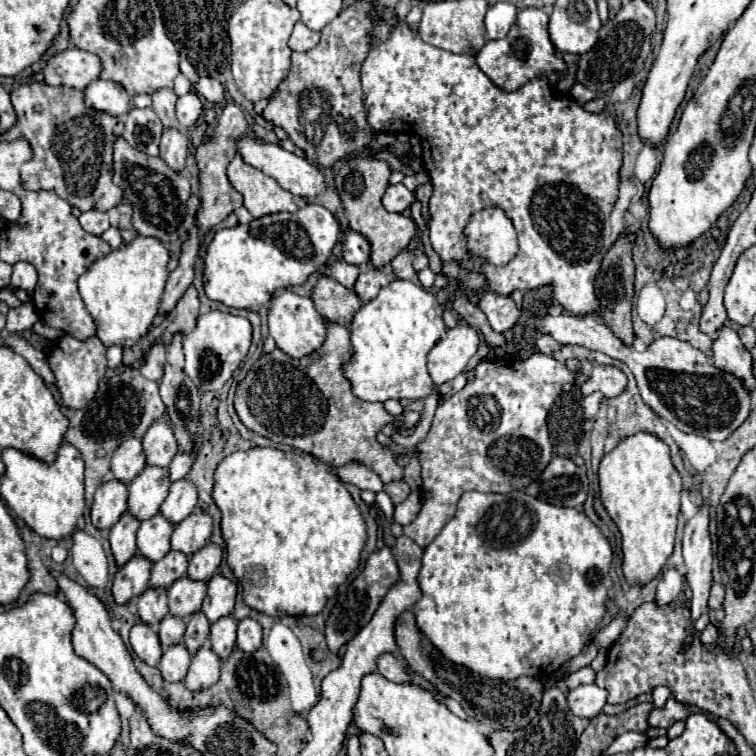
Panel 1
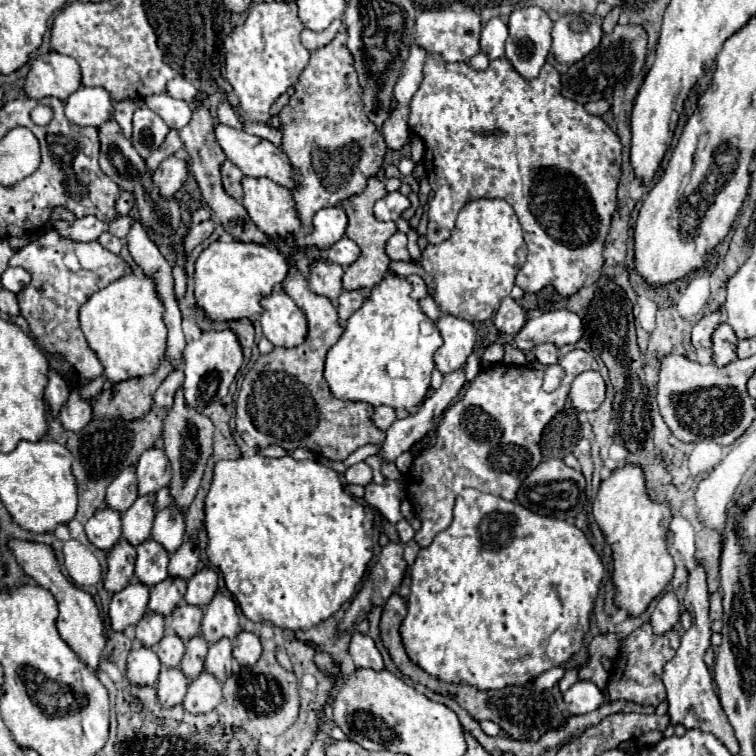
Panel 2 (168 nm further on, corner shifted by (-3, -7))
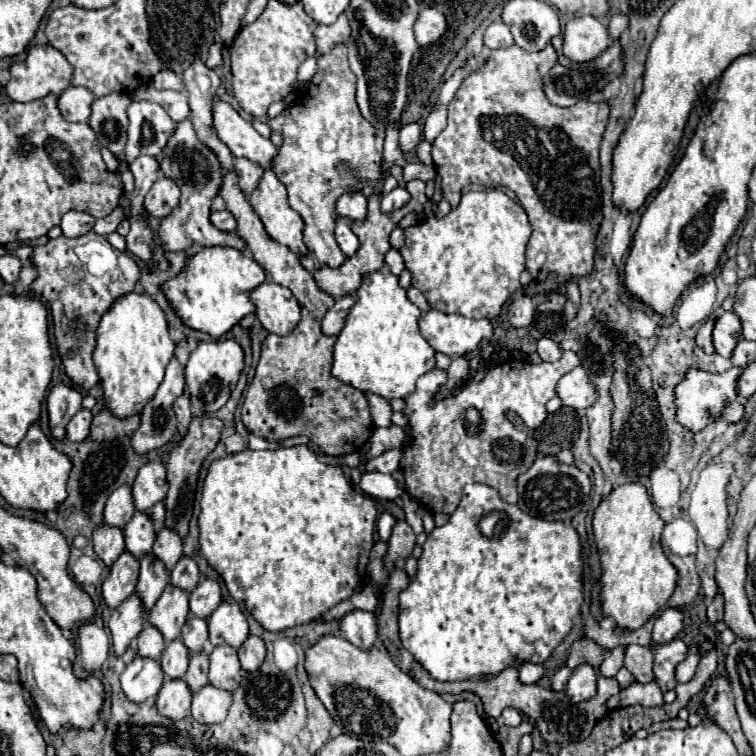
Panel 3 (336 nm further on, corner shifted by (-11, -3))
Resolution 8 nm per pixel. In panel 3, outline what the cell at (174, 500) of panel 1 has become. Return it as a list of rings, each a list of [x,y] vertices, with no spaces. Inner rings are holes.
[[[162,528],[156,536],[152,554],[156,560],[160,560],[164,564],[164,568],[168,572],[172,572],[172,568],[176,566],[176,562],[182,558],[182,540],[180,536],[176,536],[176,532]]]

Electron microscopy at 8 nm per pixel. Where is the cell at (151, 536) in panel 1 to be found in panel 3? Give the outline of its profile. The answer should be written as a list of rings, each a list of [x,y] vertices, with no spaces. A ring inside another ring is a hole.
[[[152,554],[144,556],[140,560],[140,576],[136,584],[136,594],[140,596],[144,606],[144,616],[160,598],[160,592],[164,590],[166,582],[168,582],[168,572],[164,570],[164,564],[160,564]]]

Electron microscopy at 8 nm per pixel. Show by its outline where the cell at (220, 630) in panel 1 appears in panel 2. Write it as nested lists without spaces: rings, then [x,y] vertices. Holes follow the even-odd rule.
[[[222,638],[210,644],[204,668],[212,672],[220,682],[224,682],[232,674],[232,660],[232,642],[228,638]]]

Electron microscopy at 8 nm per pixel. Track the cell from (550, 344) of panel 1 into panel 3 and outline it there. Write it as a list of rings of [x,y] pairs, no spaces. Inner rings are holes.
[[[540,338],[538,340],[538,356],[544,360],[544,362],[556,362],[560,358],[560,348],[554,340],[550,338]]]

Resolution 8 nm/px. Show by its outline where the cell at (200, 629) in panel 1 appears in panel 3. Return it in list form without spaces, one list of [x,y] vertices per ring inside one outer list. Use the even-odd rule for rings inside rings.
[[[200,652],[200,656],[190,656],[190,666],[184,676],[184,682],[194,694],[208,684],[208,654],[206,652]]]

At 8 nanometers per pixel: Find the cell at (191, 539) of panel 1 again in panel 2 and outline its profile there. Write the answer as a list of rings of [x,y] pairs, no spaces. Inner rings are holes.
[[[186,540],[176,552],[170,554],[168,574],[190,578],[190,576],[196,574],[198,564],[200,564],[200,550],[192,540]]]

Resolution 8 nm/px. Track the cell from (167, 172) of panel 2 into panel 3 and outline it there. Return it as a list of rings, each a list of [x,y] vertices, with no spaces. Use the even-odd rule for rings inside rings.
[[[160,176],[156,184],[150,188],[150,192],[146,194],[142,208],[146,216],[164,218],[172,212],[172,208],[176,208],[178,198],[180,198],[180,190],[176,188],[176,184],[172,184],[172,180],[168,180],[166,176]]]

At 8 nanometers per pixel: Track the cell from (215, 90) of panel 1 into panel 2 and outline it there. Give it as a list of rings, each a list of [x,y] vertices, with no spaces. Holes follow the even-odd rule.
[[[220,102],[218,104],[218,122],[220,124],[226,124],[226,126],[232,126],[236,130],[242,130],[242,124],[238,122],[236,112],[232,110],[232,106],[228,102]]]

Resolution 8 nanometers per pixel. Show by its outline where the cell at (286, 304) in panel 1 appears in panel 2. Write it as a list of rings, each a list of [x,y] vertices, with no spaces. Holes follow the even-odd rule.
[[[276,288],[272,296],[264,298],[262,306],[266,310],[260,318],[262,332],[274,346],[294,348],[306,340],[308,336],[306,314],[282,288]]]

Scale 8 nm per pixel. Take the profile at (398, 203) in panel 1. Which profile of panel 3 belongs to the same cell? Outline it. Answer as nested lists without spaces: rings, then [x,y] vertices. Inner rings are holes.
[[[396,188],[388,194],[382,194],[382,200],[380,200],[380,210],[384,214],[390,214],[392,210],[398,210],[402,208],[406,202],[410,200],[410,192],[406,188]]]

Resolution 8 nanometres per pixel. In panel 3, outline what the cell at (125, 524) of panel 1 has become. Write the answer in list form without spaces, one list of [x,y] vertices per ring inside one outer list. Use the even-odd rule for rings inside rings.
[[[124,552],[114,562],[108,578],[102,584],[102,598],[108,608],[118,608],[130,594],[134,594],[138,580],[138,566],[140,562],[128,552]]]

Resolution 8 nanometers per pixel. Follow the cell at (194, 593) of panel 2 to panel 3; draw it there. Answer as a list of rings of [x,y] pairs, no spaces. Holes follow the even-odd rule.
[[[202,578],[198,586],[190,592],[190,612],[196,618],[208,620],[208,616],[220,606],[222,594],[220,594],[220,584],[216,580]]]

